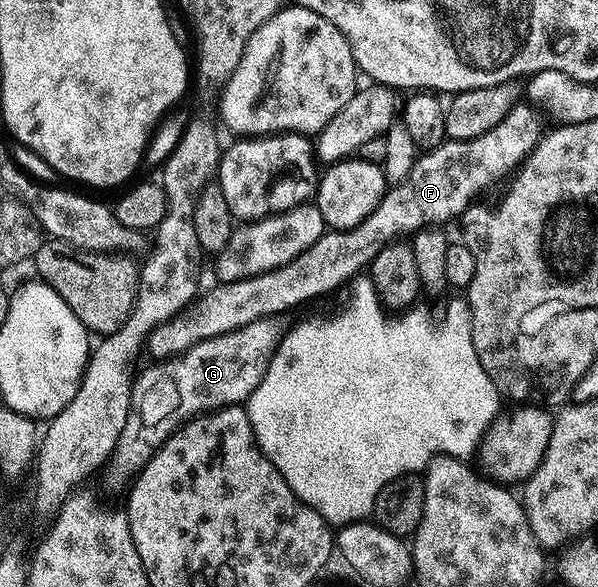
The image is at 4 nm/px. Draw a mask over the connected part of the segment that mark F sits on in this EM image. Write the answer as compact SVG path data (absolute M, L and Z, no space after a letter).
M519 103L496 127L486 131L484 135L468 138L465 141L445 139L438 147L421 152L416 158L414 167L410 167L410 175L406 175L406 179L402 179L402 183L391 186L378 203L378 207L374 207L374 211L370 215L366 215L366 219L362 219L362 223L358 223L358 227L325 231L318 239L318 243L306 247L306 251L302 251L302 255L290 259L290 263L286 263L274 271L266 271L262 275L253 277L243 277L241 281L216 283L208 294L205 292L203 295L197 296L183 313L176 314L175 317L164 321L154 329L146 342L147 352L152 352L153 358L156 359L176 357L179 353L184 353L190 347L194 347L206 339L229 333L238 327L246 327L246 323L254 323L263 317L284 315L287 309L292 309L295 305L304 305L307 301L322 296L323 293L332 293L339 285L346 284L345 286L347 286L353 278L363 274L371 266L378 251L382 251L382 247L393 244L397 239L415 235L421 229L443 226L443 221L448 221L451 217L452 220L459 218L460 214L465 213L469 205L479 198L476 196L483 189L490 188L495 181L502 180L504 176L507 178L509 175L515 174L516 170L524 164L525 159L531 155L536 144L540 142L542 136L540 120L542 120L541 114L531 104Z

